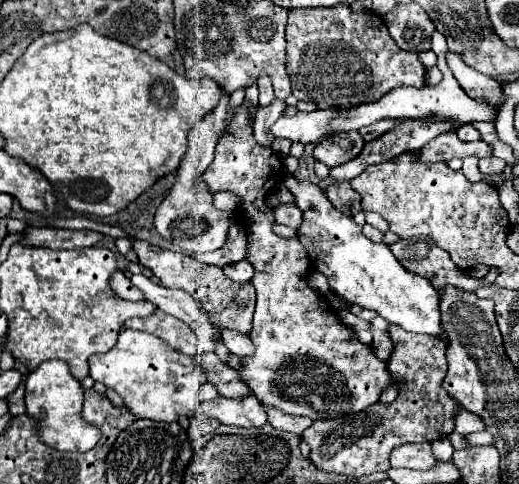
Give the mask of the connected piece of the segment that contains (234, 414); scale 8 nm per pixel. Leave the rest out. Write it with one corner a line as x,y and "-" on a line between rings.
219,397
215,401
201,403
197,407
197,413
213,417
223,425
235,425
235,427
263,427
267,423
267,413
263,411
261,403
255,397
251,399

